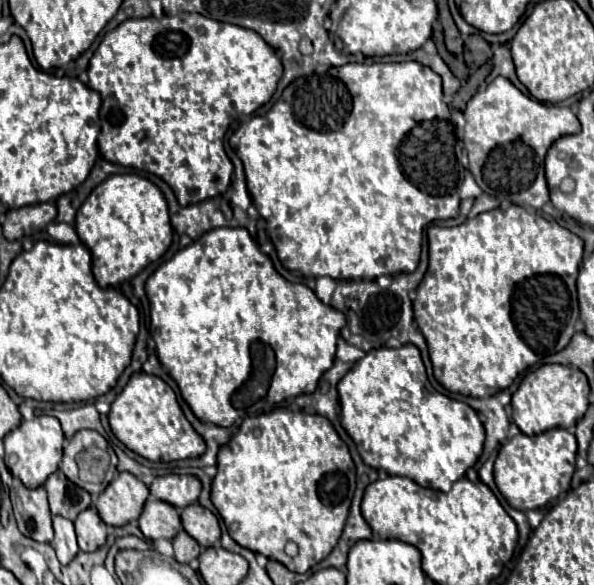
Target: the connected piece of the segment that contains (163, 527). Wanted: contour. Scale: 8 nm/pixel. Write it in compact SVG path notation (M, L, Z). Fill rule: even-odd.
M149 498L143 506L143 514L139 516L139 528L151 542L161 538L173 540L181 530L181 520L173 506L157 498Z

